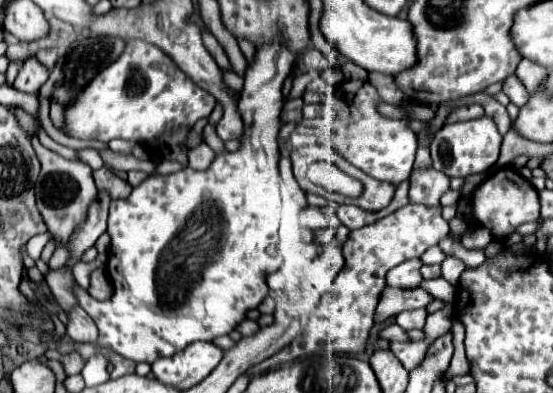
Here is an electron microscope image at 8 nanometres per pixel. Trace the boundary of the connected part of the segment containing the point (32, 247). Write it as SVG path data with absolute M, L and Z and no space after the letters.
M44 232L44 234L34 236L34 238L26 244L28 254L30 254L34 260L38 260L38 258L40 258L40 254L42 254L42 250L44 250L44 246L48 244L48 240L50 240L50 238L52 238L52 234L50 234L50 232Z

